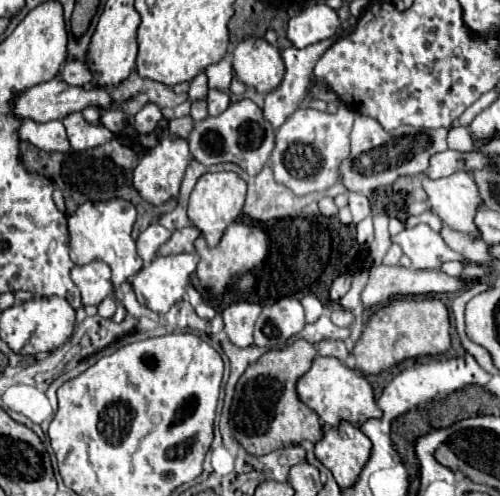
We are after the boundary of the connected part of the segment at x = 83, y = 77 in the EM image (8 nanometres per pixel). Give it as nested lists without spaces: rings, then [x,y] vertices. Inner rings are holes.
[[[73,60],[65,64],[61,80],[69,82],[71,86],[87,86],[89,82],[93,82],[93,70],[89,68],[87,60]]]

